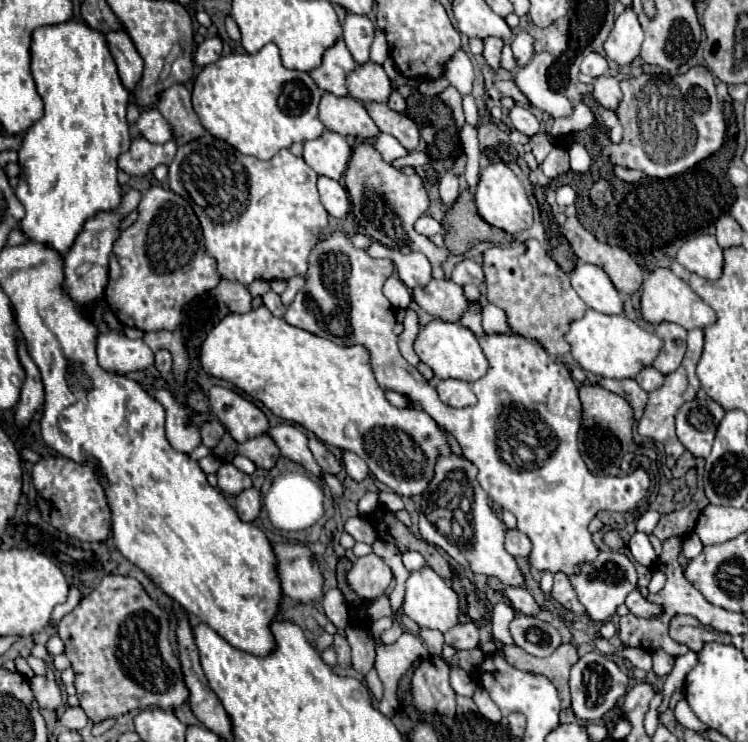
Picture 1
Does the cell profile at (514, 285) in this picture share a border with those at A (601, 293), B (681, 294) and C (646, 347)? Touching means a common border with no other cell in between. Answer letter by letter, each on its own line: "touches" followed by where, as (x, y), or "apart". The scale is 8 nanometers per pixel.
A: touches (576, 291)
B: apart
C: touches (568, 329)

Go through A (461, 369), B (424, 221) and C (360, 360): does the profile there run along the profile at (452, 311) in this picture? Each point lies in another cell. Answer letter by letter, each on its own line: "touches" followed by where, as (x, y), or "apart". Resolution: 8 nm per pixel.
A: touches (446, 321)
B: apart
C: apart

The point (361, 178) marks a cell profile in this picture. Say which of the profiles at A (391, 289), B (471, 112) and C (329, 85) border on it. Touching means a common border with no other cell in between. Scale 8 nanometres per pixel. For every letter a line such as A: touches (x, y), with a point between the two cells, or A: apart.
A: apart
B: apart
C: apart

